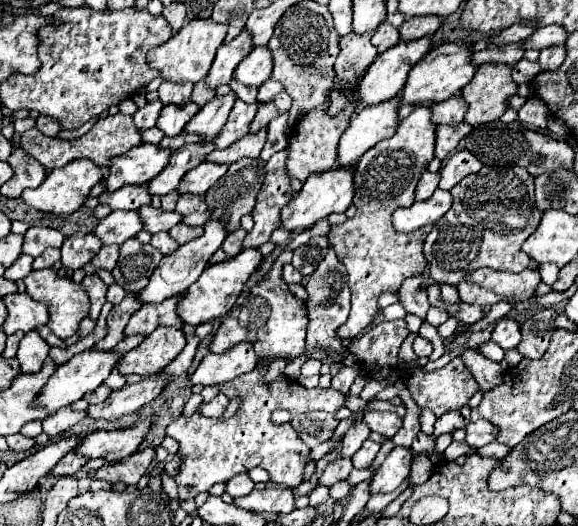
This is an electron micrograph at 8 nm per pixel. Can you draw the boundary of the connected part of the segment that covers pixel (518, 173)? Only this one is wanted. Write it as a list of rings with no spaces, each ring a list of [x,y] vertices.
[[[482,167],[454,185],[450,193],[454,197],[450,211],[434,223],[424,241],[430,277],[436,283],[458,287],[480,267],[524,271],[530,257],[520,247],[540,223],[540,211],[534,203],[534,177],[524,167]]]

